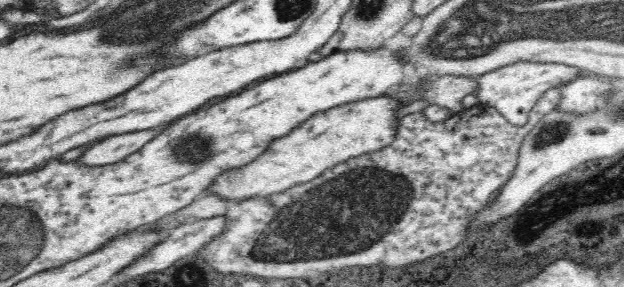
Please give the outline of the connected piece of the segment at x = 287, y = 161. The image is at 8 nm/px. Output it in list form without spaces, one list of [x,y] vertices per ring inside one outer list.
[[[373,97],[314,114],[287,136],[275,139],[251,164],[221,173],[208,188],[208,192],[220,194],[232,202],[255,196],[269,196],[296,184],[309,182],[336,164],[391,144],[395,136],[395,124],[398,122],[395,112],[401,110],[401,107],[397,99]]]

